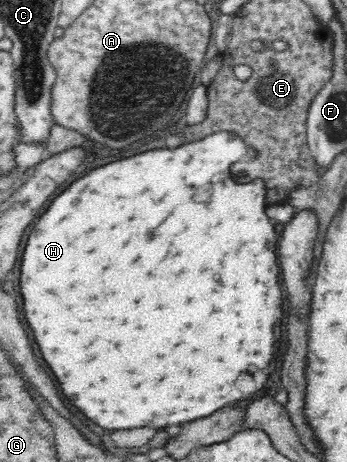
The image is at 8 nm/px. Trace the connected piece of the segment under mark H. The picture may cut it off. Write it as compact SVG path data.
M216 132L174 150L150 150L100 166L88 172L84 178L72 182L60 196L56 196L48 210L39 215L38 222L32 226L20 262L24 320L32 330L32 338L42 360L56 378L62 396L96 426L111 432L146 426L158 430L166 426L183 425L214 414L218 408L258 392L268 376L276 370L276 366L266 366L276 360L276 342L280 340L280 334L276 334L272 328L282 326L282 288L278 284L280 270L274 252L276 233L274 223L270 223L265 213L265 183L262 179L243 180L234 172L230 174L229 166L245 154L242 139L236 134Z

